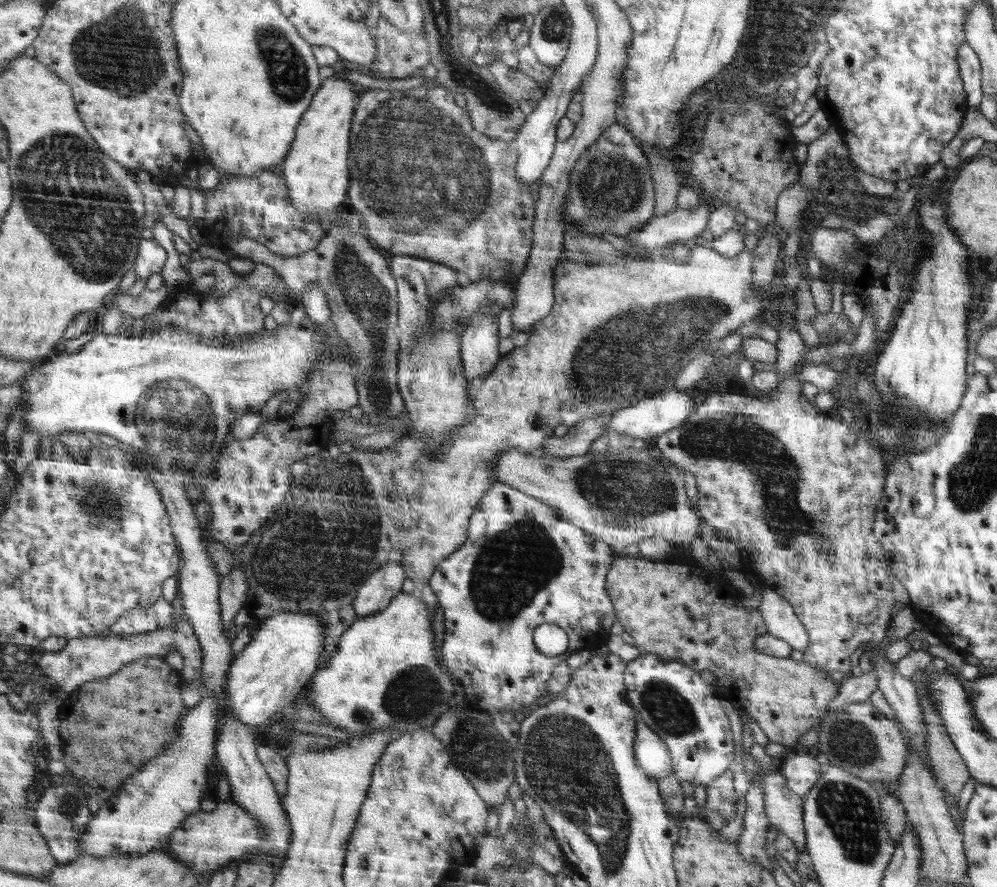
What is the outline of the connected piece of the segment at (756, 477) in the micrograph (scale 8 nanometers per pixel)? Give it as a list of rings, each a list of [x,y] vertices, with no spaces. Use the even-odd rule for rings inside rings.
[[[781,328],[779,330],[779,340],[777,340],[777,362],[773,368],[775,374],[775,386],[769,392],[769,396],[745,396],[745,394],[711,394],[707,396],[699,406],[695,404],[691,410],[691,416],[687,418],[687,422],[683,422],[683,426],[677,426],[675,430],[671,430],[669,434],[661,434],[657,440],[649,442],[649,446],[657,446],[663,456],[667,458],[667,462],[673,466],[679,466],[685,472],[691,472],[695,476],[695,484],[697,484],[697,506],[699,506],[699,514],[703,514],[703,522],[707,526],[713,526],[717,530],[717,536],[723,540],[729,540],[731,544],[737,546],[739,550],[739,568],[747,572],[747,578],[751,582],[757,582],[763,588],[771,588],[775,594],[779,594],[783,600],[787,600],[793,606],[793,612],[799,616],[801,624],[807,630],[809,636],[809,646],[807,650],[803,650],[803,664],[807,664],[809,668],[817,668],[821,672],[841,672],[845,674],[849,670],[849,656],[853,654],[855,648],[859,648],[861,644],[869,644],[869,642],[883,642],[883,634],[893,618],[891,608],[895,602],[905,604],[907,602],[907,588],[901,584],[901,580],[895,576],[893,572],[893,560],[889,558],[889,550],[883,548],[883,544],[879,542],[879,538],[875,538],[875,510],[877,506],[883,502],[885,494],[887,494],[887,474],[885,466],[881,460],[881,452],[875,452],[873,448],[869,448],[869,444],[859,436],[859,442],[855,442],[853,432],[849,432],[849,428],[845,424],[841,424],[837,418],[827,418],[823,410],[819,410],[815,404],[803,400],[803,394],[799,394],[799,390],[803,390],[799,378],[795,376],[787,376],[791,370],[795,370],[795,364],[803,358],[803,340],[799,338],[799,334],[795,330],[787,330]]]

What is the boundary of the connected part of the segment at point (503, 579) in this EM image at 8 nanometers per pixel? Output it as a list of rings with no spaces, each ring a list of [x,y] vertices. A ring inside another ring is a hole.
[[[497,482],[497,486],[483,498],[483,506],[471,518],[469,540],[451,554],[429,580],[431,590],[439,598],[445,618],[443,638],[443,664],[453,672],[467,690],[471,708],[487,710],[497,730],[517,750],[521,726],[515,726],[511,710],[533,708],[537,698],[547,696],[547,680],[555,666],[559,666],[573,650],[595,650],[607,644],[609,628],[613,624],[613,602],[605,594],[605,572],[609,566],[609,546],[587,536],[575,524],[567,524],[561,512],[553,506],[531,498],[527,492],[511,484]],[[543,624],[561,626],[567,636],[567,650],[559,656],[547,656],[535,646],[535,632]]]

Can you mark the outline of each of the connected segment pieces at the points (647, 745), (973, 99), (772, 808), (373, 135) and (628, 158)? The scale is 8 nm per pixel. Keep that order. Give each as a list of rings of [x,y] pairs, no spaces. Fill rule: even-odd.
[[[637,720],[637,736],[635,736],[635,762],[653,780],[661,780],[671,776],[671,754],[667,744],[649,730],[643,722]]]
[[[963,44],[957,54],[957,62],[961,64],[961,76],[963,76],[963,88],[967,92],[967,104],[971,108],[977,108],[981,102],[981,62],[971,46]]]
[[[771,770],[761,778],[763,786],[763,802],[765,802],[765,816],[769,820],[769,826],[775,826],[775,830],[783,836],[787,836],[797,852],[805,846],[805,824],[803,824],[803,800],[801,796],[793,794],[787,788],[787,780]]]
[[[433,84],[429,88],[411,88],[411,90],[381,90],[381,88],[367,88],[359,94],[359,104],[355,108],[355,118],[351,124],[351,150],[349,150],[349,166],[351,166],[351,190],[347,196],[347,208],[351,212],[357,212],[363,216],[363,230],[365,236],[373,242],[373,246],[379,246],[387,252],[393,252],[395,256],[419,256],[425,260],[443,262],[447,266],[455,266],[461,272],[461,280],[469,286],[475,282],[491,280],[491,282],[505,282],[505,284],[517,284],[519,278],[527,272],[527,266],[531,262],[531,252],[535,248],[535,220],[537,220],[537,202],[533,200],[529,188],[519,182],[517,178],[517,164],[519,164],[519,152],[515,146],[509,146],[501,140],[493,140],[491,136],[479,132],[473,126],[471,110],[461,108],[455,104],[455,92],[447,86]]]
[[[619,124],[607,128],[599,140],[583,152],[569,180],[569,196],[565,218],[581,226],[585,234],[601,238],[601,232],[625,236],[629,230],[647,224],[653,218],[653,182],[649,176],[649,162],[637,150],[637,140]]]

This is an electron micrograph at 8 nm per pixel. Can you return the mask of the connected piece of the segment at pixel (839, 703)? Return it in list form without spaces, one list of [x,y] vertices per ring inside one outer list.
[[[865,668],[861,676],[851,676],[841,684],[837,698],[829,704],[825,714],[833,714],[839,708],[853,704],[853,702],[867,702],[873,690],[877,690],[877,672],[873,668]]]

